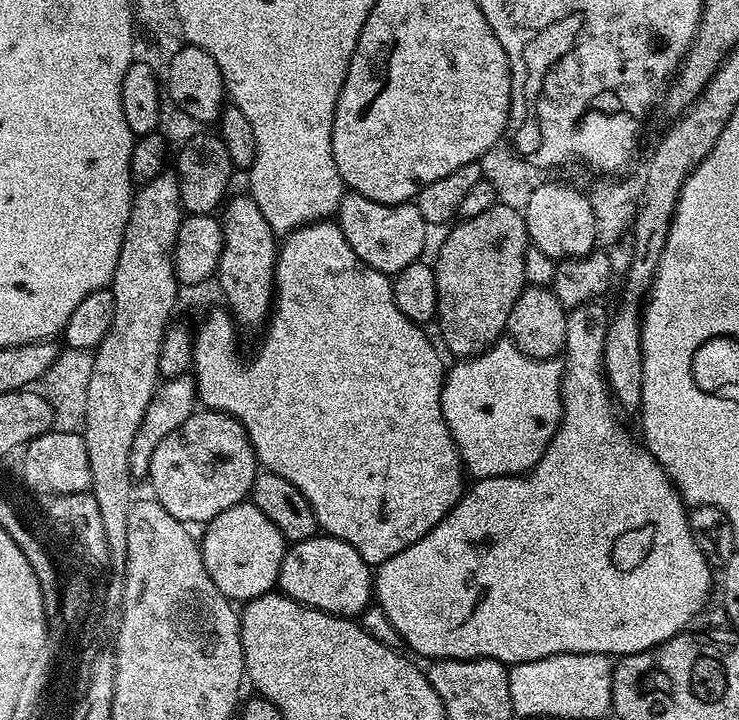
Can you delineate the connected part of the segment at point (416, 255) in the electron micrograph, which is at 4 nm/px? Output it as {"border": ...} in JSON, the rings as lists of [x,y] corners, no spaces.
{"border":[[[348,190],[340,199],[334,220],[340,225],[346,242],[350,242],[350,250],[354,250],[354,254],[358,254],[366,266],[379,272],[401,272],[425,255],[424,243],[428,240],[430,228],[425,224],[422,214],[418,214],[415,203],[383,204]]]}

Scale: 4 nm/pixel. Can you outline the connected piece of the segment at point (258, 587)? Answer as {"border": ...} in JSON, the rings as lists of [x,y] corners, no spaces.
{"border":[[[245,502],[230,506],[230,510],[222,510],[218,518],[208,521],[203,532],[204,540],[202,536],[200,552],[204,556],[206,570],[210,578],[214,578],[214,586],[218,586],[218,590],[222,590],[222,594],[229,600],[247,602],[277,587],[280,567],[286,551],[286,541],[284,535],[278,530],[278,526],[274,526],[274,522],[270,522],[270,518],[266,518],[266,514],[262,514],[262,510],[258,510],[256,504]]]}

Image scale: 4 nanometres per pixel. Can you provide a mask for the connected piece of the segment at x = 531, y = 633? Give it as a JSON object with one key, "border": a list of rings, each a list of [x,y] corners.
{"border":[[[593,302],[583,304],[577,308],[571,309],[568,313],[568,321],[566,322],[566,342],[564,343],[564,353],[562,359],[564,361],[564,380],[560,383],[560,400],[564,404],[564,413],[560,419],[560,425],[556,428],[554,438],[546,446],[546,450],[542,454],[542,458],[537,460],[532,465],[530,471],[525,472],[523,476],[485,476],[477,479],[476,484],[467,489],[464,495],[461,496],[458,503],[451,508],[445,516],[440,519],[438,526],[434,526],[434,530],[430,530],[422,538],[418,538],[418,542],[414,542],[410,546],[406,546],[406,550],[402,550],[398,554],[394,554],[394,558],[390,558],[384,564],[379,565],[374,572],[374,596],[378,601],[378,606],[382,610],[386,610],[386,618],[390,618],[390,622],[394,622],[394,630],[398,630],[401,641],[408,644],[407,651],[409,653],[417,652],[420,656],[425,656],[425,661],[431,662],[434,660],[497,660],[502,665],[511,666],[513,664],[521,664],[522,662],[534,662],[542,658],[550,658],[558,654],[570,654],[571,652],[603,652],[605,656],[619,658],[621,656],[629,656],[632,652],[644,652],[647,648],[657,648],[662,642],[666,642],[672,636],[676,636],[679,632],[685,631],[689,627],[688,624],[700,611],[704,608],[704,603],[708,600],[708,595],[712,592],[712,584],[714,588],[714,576],[712,580],[713,565],[708,563],[708,560],[702,554],[702,550],[698,550],[698,546],[694,542],[694,534],[688,525],[688,508],[685,505],[684,499],[680,497],[680,492],[676,485],[666,474],[666,470],[657,460],[648,453],[647,448],[643,443],[632,441],[632,436],[626,429],[620,425],[621,417],[618,415],[617,409],[614,407],[614,401],[611,392],[608,390],[608,381],[604,379],[604,335],[608,329],[609,313],[604,313],[603,303]]]}

